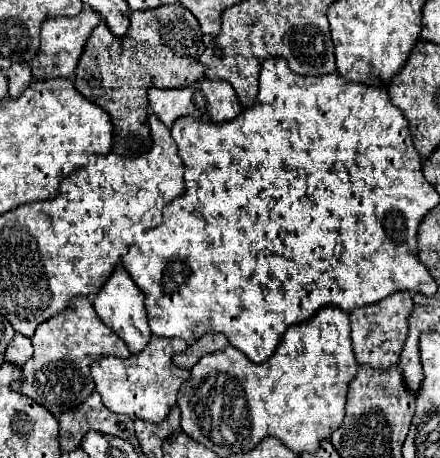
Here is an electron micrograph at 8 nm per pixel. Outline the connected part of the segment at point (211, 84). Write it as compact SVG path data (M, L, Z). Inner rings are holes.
M203 79L203 81L197 81L191 87L183 87L183 89L151 89L147 95L149 95L149 105L151 105L153 113L167 127L171 127L175 123L175 119L185 117L185 115L189 115L201 123L223 123L223 121L235 119L243 111L235 91L223 81Z

